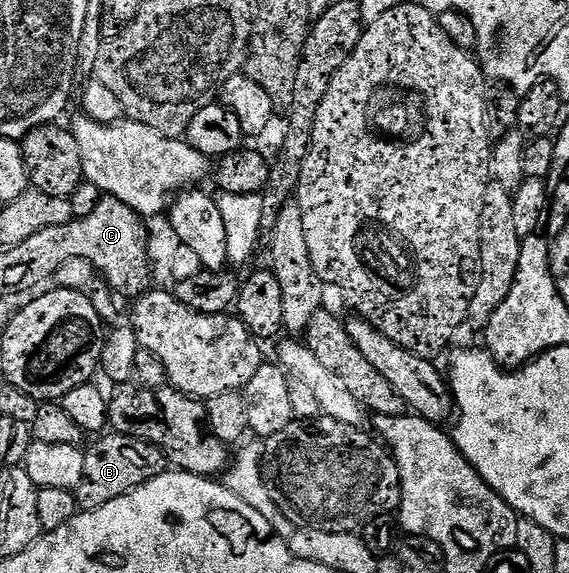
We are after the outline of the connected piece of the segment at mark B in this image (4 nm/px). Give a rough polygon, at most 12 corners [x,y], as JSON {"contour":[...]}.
{"contour":[[115,431],[84,454],[75,495],[97,509],[162,475],[154,443]]}

